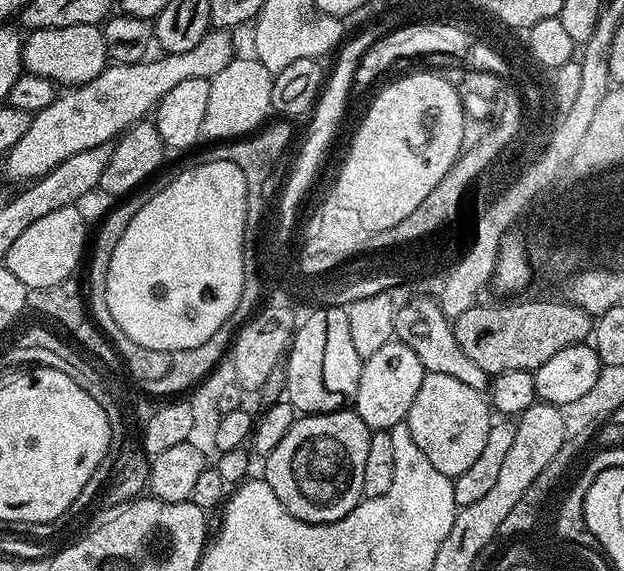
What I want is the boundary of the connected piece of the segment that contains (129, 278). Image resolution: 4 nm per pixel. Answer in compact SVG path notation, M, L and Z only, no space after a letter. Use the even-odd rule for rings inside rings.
M204 159L202 163L177 173L175 177L172 175L166 186L155 191L153 198L149 198L149 202L145 202L145 206L141 206L141 210L133 214L129 226L125 226L125 234L121 234L121 242L117 242L117 250L113 250L113 258L109 258L109 274L105 282L105 302L109 306L109 314L113 314L113 322L117 322L117 326L125 330L125 334L129 334L133 342L137 342L137 346L145 346L149 350L180 352L201 346L201 342L213 338L213 334L217 334L221 326L227 324L233 310L237 310L237 302L241 302L244 285L243 231L247 225L246 214L249 211L245 174L241 166L228 160Z

